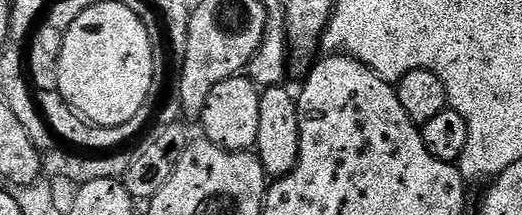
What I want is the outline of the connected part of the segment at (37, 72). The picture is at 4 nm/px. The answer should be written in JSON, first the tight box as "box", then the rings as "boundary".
{"box":[27,50,155,152],"boundary":[[[27,50],[28,81],[34,87],[37,85],[39,89],[45,90],[41,95],[40,93],[36,95],[36,103],[40,109],[41,116],[45,119],[46,125],[49,126],[49,129],[52,130],[53,134],[60,141],[62,138],[63,141],[70,142],[70,144],[65,144],[73,148],[80,148],[85,152],[113,152],[118,148],[124,147],[121,146],[124,142],[131,141],[130,143],[132,143],[138,136],[146,133],[147,127],[155,118],[155,110],[153,114],[153,105],[155,102],[152,97],[143,100],[143,108],[139,108],[139,112],[135,116],[131,116],[131,120],[127,120],[127,124],[123,124],[122,126],[95,126],[92,122],[87,121],[79,111],[71,108],[67,104],[67,100],[63,100],[63,96],[56,91],[60,55],[35,54],[35,50]]]}

